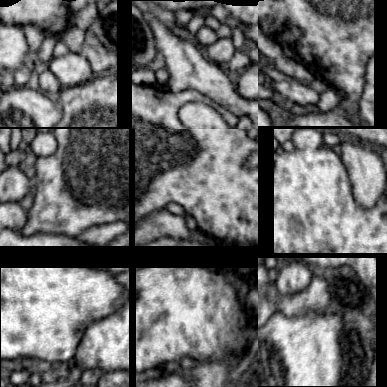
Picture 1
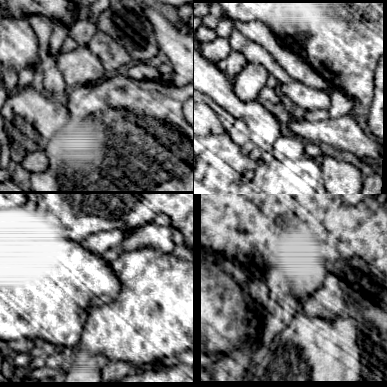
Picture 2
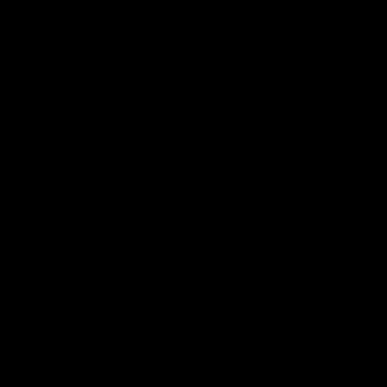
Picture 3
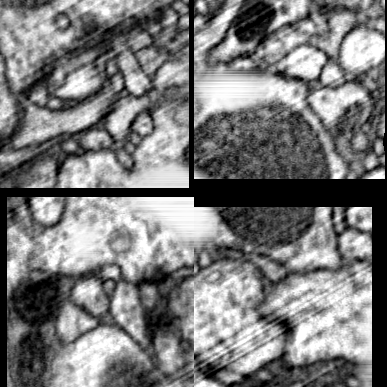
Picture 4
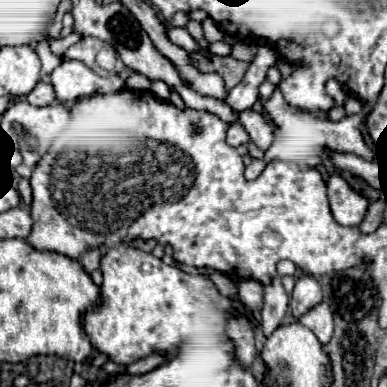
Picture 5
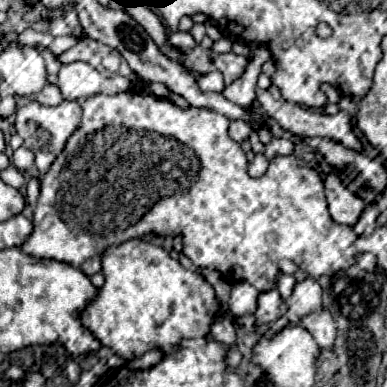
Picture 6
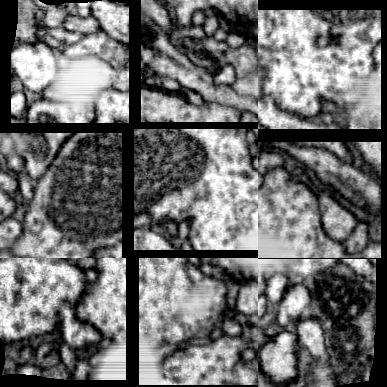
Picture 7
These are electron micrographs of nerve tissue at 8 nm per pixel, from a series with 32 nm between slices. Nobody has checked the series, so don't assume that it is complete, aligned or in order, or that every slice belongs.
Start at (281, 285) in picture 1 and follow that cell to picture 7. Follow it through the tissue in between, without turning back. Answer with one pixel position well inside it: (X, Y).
(298, 299)

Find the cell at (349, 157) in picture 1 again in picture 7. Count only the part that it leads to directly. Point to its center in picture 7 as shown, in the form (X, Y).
(339, 224)

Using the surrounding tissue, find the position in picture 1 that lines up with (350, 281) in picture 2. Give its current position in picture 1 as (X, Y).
(338, 287)

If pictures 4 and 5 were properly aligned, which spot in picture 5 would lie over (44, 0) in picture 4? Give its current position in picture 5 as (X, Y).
(347, 3)

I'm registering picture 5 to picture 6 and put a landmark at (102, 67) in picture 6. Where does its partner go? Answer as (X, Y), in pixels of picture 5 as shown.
(97, 65)

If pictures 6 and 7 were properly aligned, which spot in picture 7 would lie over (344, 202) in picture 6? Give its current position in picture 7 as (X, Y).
(338, 215)

